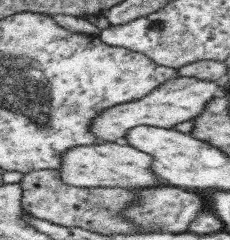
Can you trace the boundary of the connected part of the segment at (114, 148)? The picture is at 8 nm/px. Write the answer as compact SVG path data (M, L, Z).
M99 142L67 149L61 157L57 172L63 183L80 188L123 188L135 190L163 186L163 179L151 172L151 157L133 147L125 147L114 142Z

